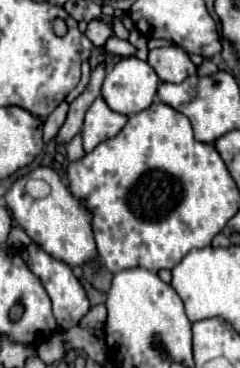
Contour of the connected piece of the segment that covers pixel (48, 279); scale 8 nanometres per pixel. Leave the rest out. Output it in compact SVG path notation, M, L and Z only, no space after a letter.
M35 244L27 246L23 258L27 260L29 268L37 276L41 276L43 286L47 288L53 302L53 314L57 318L57 326L61 330L77 326L79 320L89 312L89 300L79 280L73 276L71 268L59 260L53 260Z

